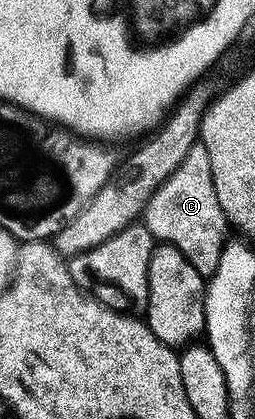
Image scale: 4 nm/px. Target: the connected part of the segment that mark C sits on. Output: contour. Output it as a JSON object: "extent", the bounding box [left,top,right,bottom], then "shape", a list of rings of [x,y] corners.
{"extent":[141,142,229,277],"shape":[[[202,142],[189,149],[181,165],[156,189],[142,213],[141,222],[160,244],[176,247],[197,273],[205,277],[214,273],[229,239],[229,224],[217,201],[217,189],[213,189],[209,153],[205,153]]]}

